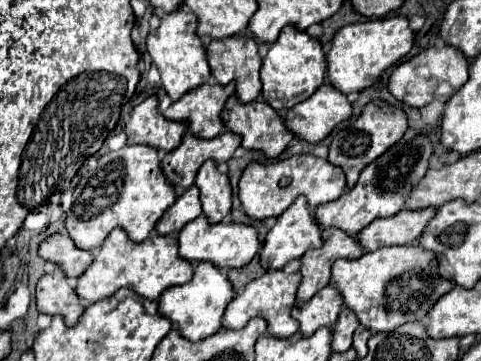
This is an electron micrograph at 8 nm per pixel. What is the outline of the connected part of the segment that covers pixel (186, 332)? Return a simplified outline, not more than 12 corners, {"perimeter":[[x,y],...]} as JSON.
{"perimeter":[[203,261],[189,283],[169,287],[159,311],[183,337],[221,329],[235,291]]}

